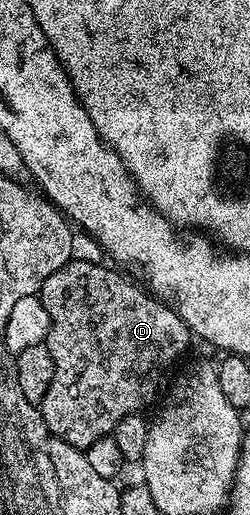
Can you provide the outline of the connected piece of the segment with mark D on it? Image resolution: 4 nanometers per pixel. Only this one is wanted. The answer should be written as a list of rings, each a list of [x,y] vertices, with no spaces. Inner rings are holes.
[[[71,259],[69,264],[56,270],[56,274],[44,278],[40,293],[50,319],[44,343],[52,354],[54,367],[52,386],[48,386],[48,394],[44,394],[40,411],[46,431],[53,439],[85,450],[98,439],[109,437],[121,420],[145,413],[145,408],[159,399],[162,379],[171,375],[170,367],[185,354],[192,333],[169,303],[161,304],[114,268],[105,268],[94,260],[78,259]]]

